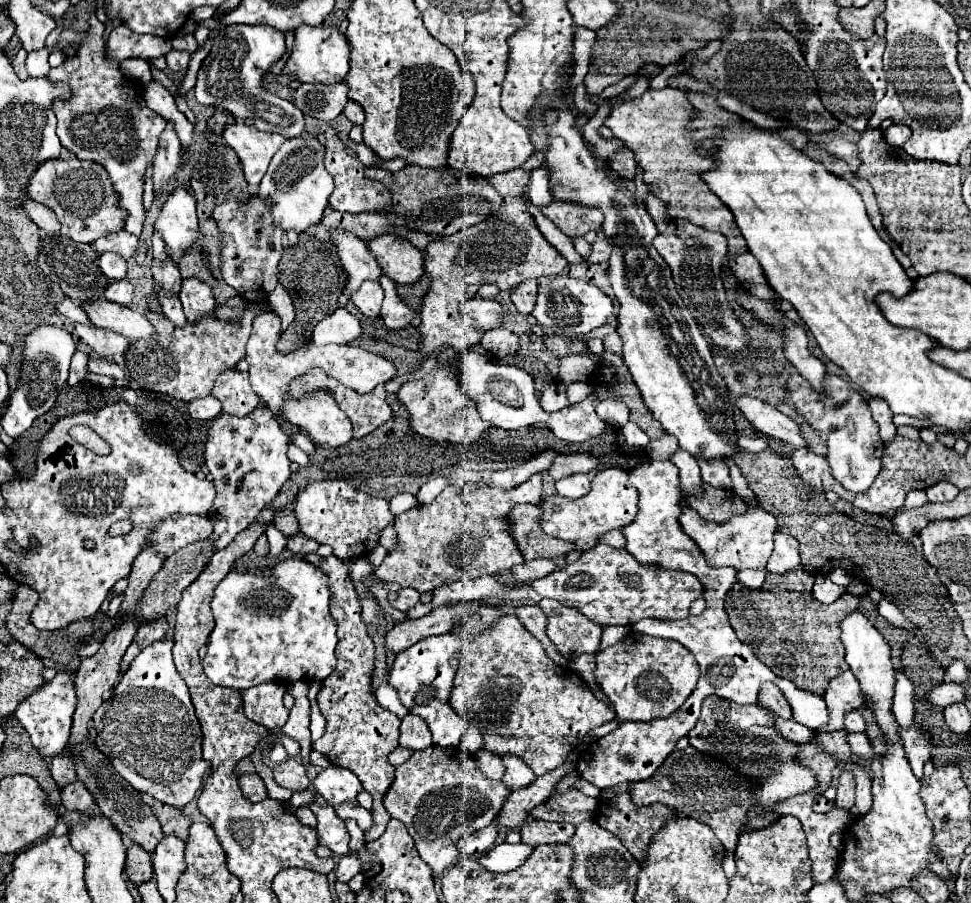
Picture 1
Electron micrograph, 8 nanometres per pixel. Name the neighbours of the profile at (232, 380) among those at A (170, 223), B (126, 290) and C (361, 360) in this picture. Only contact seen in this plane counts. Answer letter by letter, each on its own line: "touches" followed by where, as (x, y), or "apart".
A: apart
B: apart
C: touches (254, 391)

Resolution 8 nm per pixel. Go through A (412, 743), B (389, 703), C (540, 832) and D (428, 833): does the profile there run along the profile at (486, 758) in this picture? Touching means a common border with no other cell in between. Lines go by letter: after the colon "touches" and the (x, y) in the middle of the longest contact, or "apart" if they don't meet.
A: apart
B: apart
C: apart
D: touches (482, 772)

